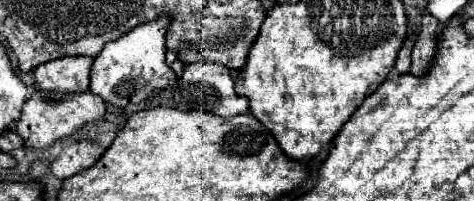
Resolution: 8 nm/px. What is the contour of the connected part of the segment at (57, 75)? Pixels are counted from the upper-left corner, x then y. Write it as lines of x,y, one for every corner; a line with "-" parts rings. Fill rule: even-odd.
63,57
51,63
39,65
33,73
37,89
57,95
83,93
89,89
89,73
95,57

